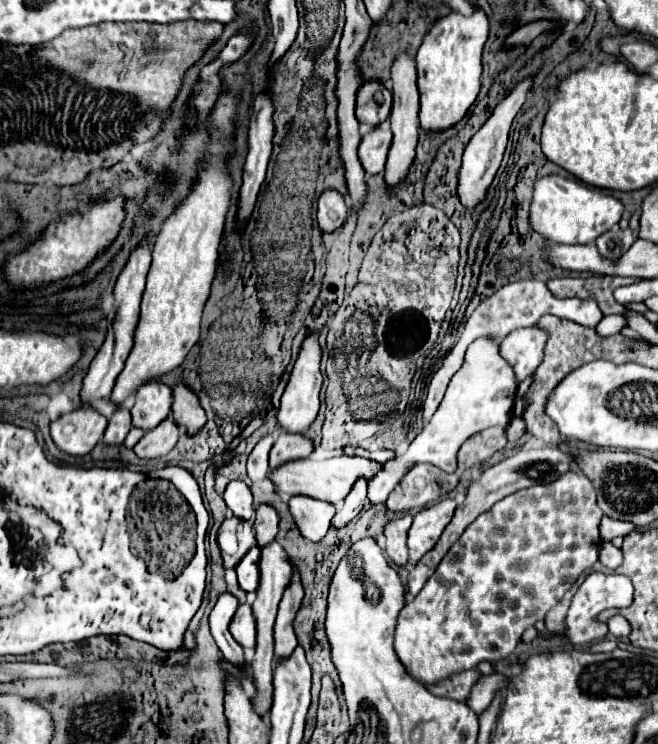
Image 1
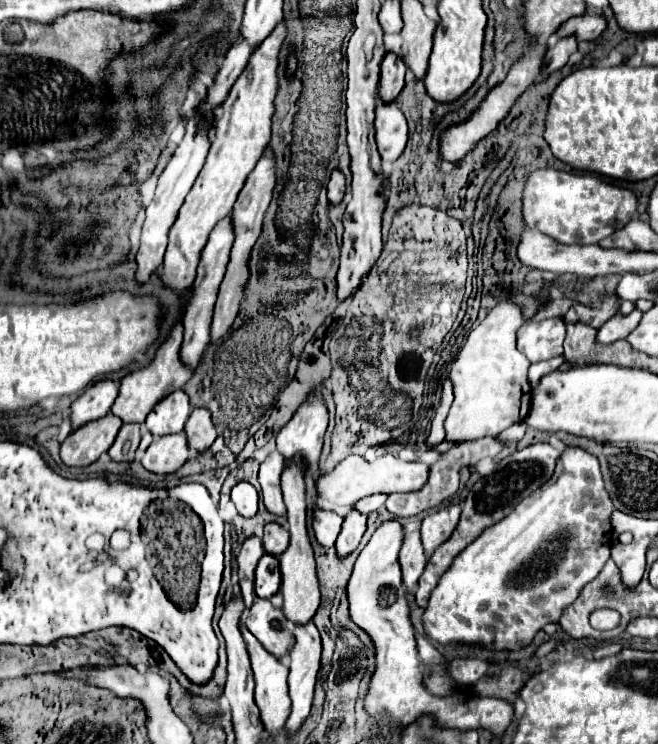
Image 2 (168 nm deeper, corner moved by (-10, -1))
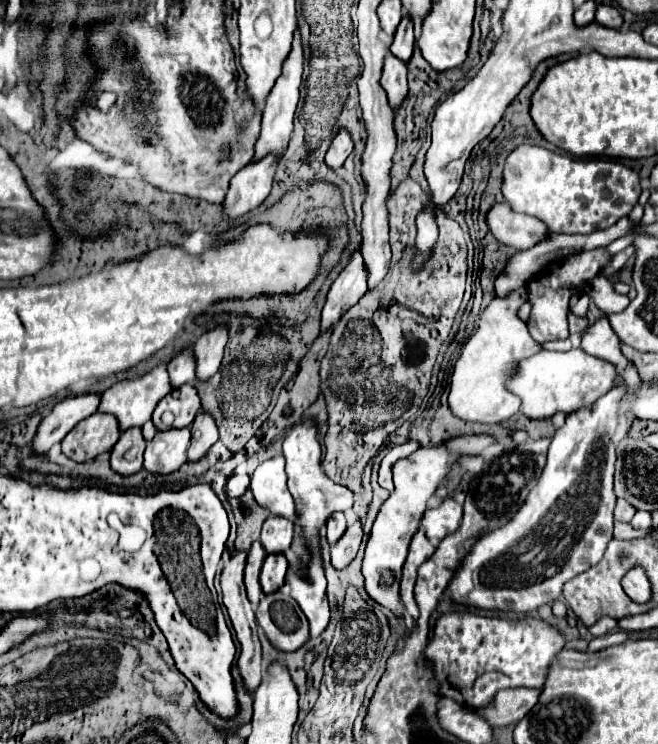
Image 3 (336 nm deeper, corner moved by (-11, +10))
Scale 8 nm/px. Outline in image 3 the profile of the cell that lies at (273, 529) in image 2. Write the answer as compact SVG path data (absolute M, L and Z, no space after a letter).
M269 517L261 531L261 545L267 553L285 553L293 541L293 523L283 517Z

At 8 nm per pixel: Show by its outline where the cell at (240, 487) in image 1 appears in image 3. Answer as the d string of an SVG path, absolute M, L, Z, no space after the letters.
M231 475L227 481L227 495L229 497L241 497L249 489L249 475Z

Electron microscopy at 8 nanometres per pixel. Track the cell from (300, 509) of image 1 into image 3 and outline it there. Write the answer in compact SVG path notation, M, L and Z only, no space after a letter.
M333 513L331 519L327 521L327 541L329 541L329 545L335 545L343 537L345 529L347 529L345 515L343 513Z

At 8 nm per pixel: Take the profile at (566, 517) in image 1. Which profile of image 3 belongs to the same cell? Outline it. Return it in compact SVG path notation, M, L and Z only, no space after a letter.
M617 375L615 387L599 397L599 401L591 405L591 409L579 409L577 413L567 415L565 425L555 431L543 475L539 483L531 489L525 505L507 525L477 539L471 553L465 557L463 567L451 579L449 589L455 603L515 613L535 611L545 603L557 601L561 597L563 585L569 579L601 561L607 543L613 539L613 473L617 461L613 437L619 427L619 401L623 399L623 395L623 377Z

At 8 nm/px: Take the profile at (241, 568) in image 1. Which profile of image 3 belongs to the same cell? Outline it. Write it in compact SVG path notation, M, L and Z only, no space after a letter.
M281 553L267 555L267 559L263 563L263 571L261 571L263 593L273 593L273 591L277 591L285 583L287 567L289 565L287 565L285 555L281 555Z

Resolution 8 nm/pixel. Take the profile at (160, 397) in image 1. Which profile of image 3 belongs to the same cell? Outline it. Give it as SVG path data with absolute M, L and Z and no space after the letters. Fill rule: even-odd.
M183 385L171 391L167 397L163 397L163 401L159 401L153 413L153 423L157 431L183 429L193 423L199 409L201 409L201 399L197 395L197 389L191 385ZM163 417L171 421L165 421Z

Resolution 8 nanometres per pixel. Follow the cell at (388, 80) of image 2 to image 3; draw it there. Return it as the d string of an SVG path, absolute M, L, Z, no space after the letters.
M403 15L403 19L401 19L397 31L395 31L395 39L393 39L393 45L389 47L389 51L395 53L399 59L409 61L409 57L411 57L411 53L413 53L413 45L415 45L413 21Z

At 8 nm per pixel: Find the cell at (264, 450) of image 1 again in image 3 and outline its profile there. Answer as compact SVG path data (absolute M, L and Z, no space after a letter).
M273 457L261 463L251 479L251 491L261 507L267 507L273 515L295 519L295 501L287 489L285 457Z

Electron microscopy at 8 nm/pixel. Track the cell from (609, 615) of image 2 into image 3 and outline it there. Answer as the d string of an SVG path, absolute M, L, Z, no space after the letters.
M603 617L589 628L594 637L605 635L617 627L617 620L610 617Z

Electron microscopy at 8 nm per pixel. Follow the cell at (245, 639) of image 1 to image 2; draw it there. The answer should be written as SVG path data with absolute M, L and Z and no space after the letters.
M256 600L248 610L244 624L276 658L290 650L292 634L286 630L286 618L278 608L270 604L270 600Z

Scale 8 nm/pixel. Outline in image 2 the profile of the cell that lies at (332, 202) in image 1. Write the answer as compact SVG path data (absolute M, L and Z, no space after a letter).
M334 170L332 176L330 176L330 182L328 182L328 202L332 206L338 206L344 198L344 192L346 192L346 186L344 186L344 174Z

